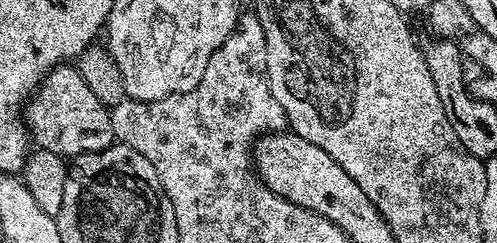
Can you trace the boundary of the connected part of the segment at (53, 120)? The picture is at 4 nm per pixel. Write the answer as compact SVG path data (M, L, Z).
M61 64L44 74L40 85L27 99L27 106L28 111L22 114L22 118L31 141L41 150L49 150L70 160L77 154L98 152L113 145L109 107L102 105L98 96L90 92L75 65Z

